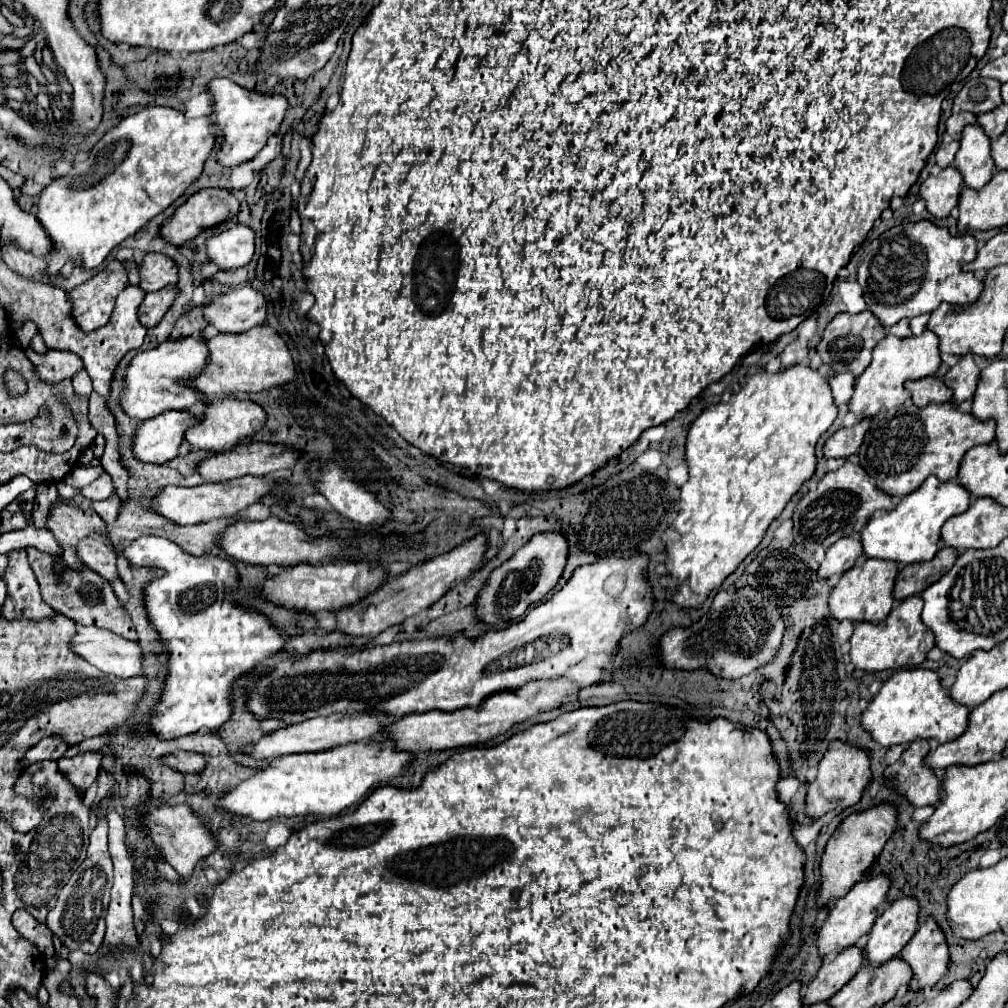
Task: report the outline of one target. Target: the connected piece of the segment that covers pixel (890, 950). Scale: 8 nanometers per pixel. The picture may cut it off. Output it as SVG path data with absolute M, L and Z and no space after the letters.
M914 895L886 905L864 945L864 955L870 965L880 965L904 949L918 929L918 913L920 901Z

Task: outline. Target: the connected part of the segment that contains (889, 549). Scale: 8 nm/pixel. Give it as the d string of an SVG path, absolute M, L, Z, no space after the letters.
M930 475L912 495L902 497L902 501L892 511L876 511L868 525L860 531L864 555L876 559L890 559L902 563L930 561L940 549L942 525L946 519L966 511L972 503L972 493L966 487L960 487L956 481L940 481Z

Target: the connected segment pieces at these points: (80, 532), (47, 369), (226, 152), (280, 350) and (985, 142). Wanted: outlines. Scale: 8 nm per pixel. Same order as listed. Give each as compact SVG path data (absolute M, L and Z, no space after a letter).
M76 505L52 507L46 527L54 533L58 543L64 547L64 559L68 569L84 571L86 565L76 553L76 545L90 535L108 535L106 521L94 509L78 509Z
M28 347L26 355L28 359L32 359L32 363L36 363L36 373L40 375L40 379L44 379L50 385L56 385L64 379L72 379L76 373L84 369L84 363L78 355L64 351L48 351L46 355L38 355Z
M214 79L208 85L214 97L214 121L216 125L224 125L224 145L218 153L218 161L224 167L236 167L250 159L254 159L262 147L268 143L270 135L280 129L280 123L290 107L288 99L280 93L258 93L246 87L240 87L232 79Z
M258 325L244 333L220 333L208 339L210 347L210 363L208 367L190 381L194 389L208 397L226 397L226 395L242 395L242 393L260 393L274 387L282 387L286 383L296 381L298 371L294 367L292 353L284 341L284 337L274 331L270 325Z
M980 125L964 127L954 165L962 173L964 185L972 189L982 189L992 179L996 165L990 155L990 137Z

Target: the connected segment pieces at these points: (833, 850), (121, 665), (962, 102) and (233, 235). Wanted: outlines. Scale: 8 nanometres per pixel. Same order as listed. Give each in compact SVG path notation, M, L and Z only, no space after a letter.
M880 803L874 805L866 811L858 811L848 815L838 829L834 831L834 835L830 837L824 857L822 857L822 887L820 887L820 895L818 895L818 903L826 905L828 899L832 897L842 897L850 891L850 887L854 883L858 883L868 867L874 863L874 859L880 855L884 843L894 835L896 831L896 805L892 803Z
M76 625L72 649L82 655L90 665L120 679L144 675L144 657L140 657L140 645L108 629Z
M976 77L968 79L962 87L962 91L954 97L954 105L962 111L970 111L974 115L986 113L1002 105L1000 97L1002 83L988 77Z
M234 225L206 241L210 259L220 269L238 269L254 257L254 231L246 225Z

